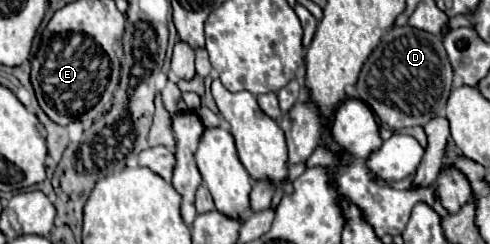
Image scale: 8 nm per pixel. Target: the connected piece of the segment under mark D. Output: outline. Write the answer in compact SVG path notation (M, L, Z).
M393 26L383 36L361 68L357 80L359 98L393 130L407 126L423 126L431 118L445 112L453 88L453 70L449 66L439 36L411 28Z

